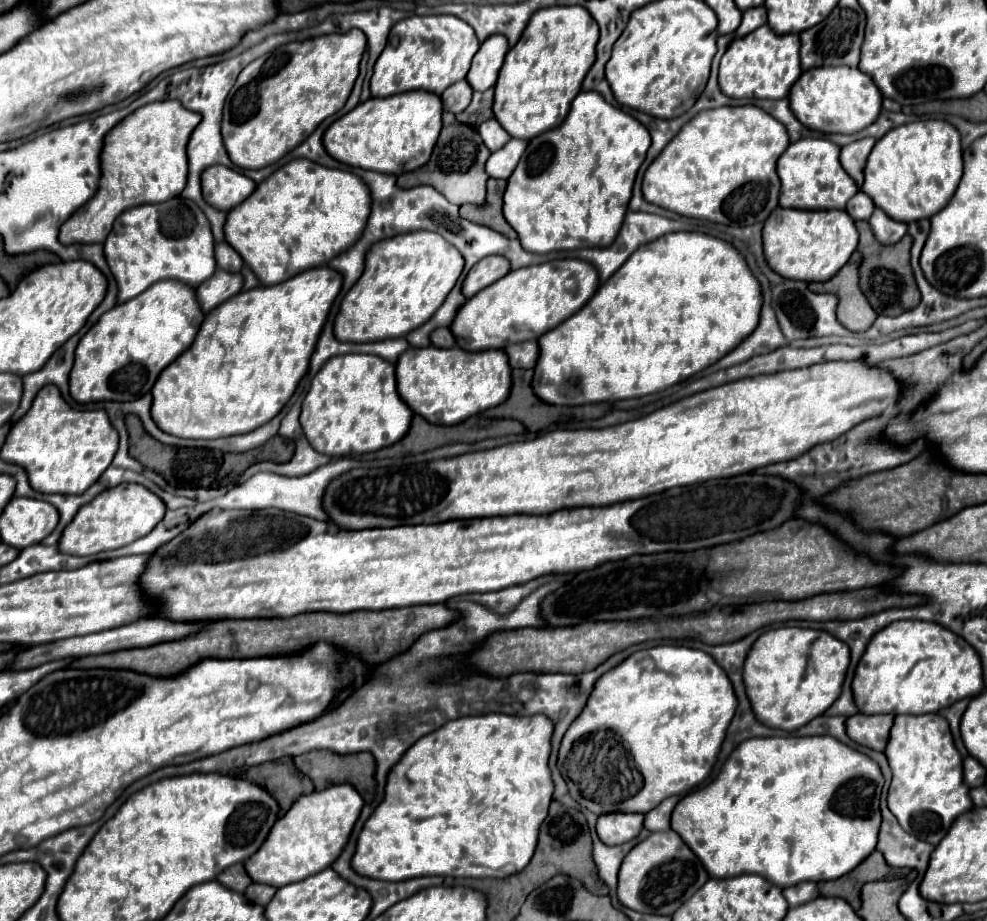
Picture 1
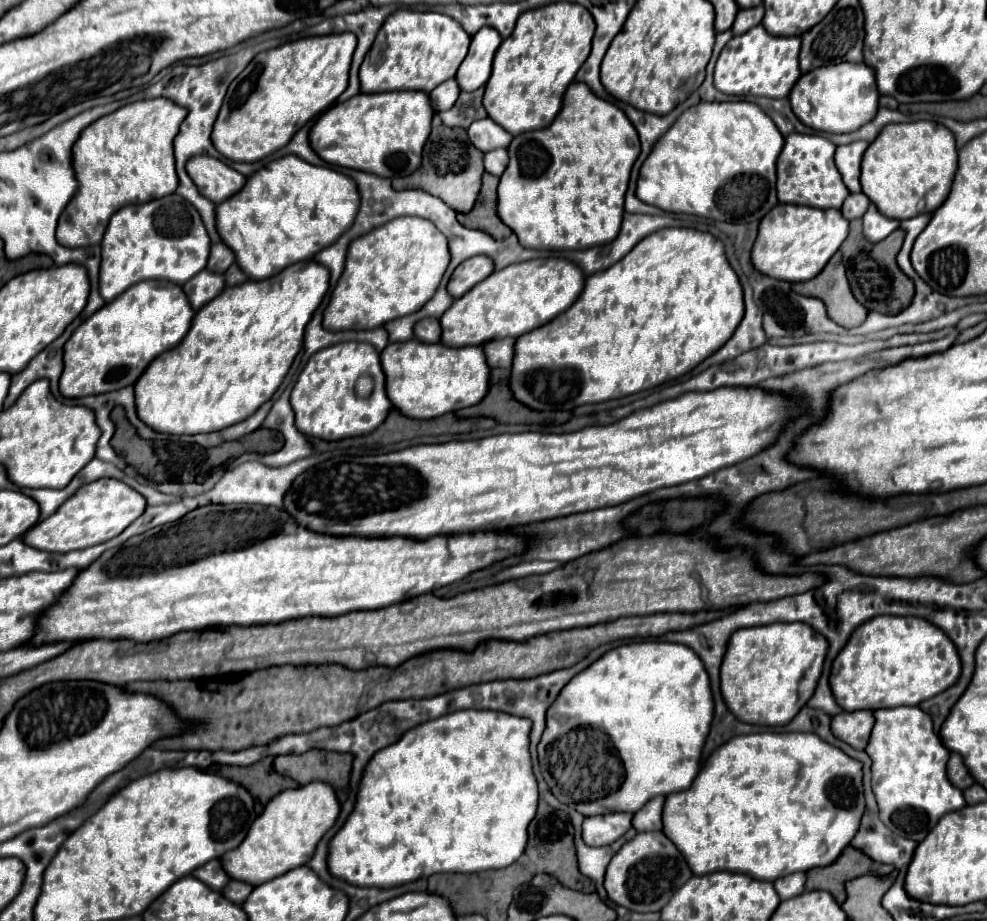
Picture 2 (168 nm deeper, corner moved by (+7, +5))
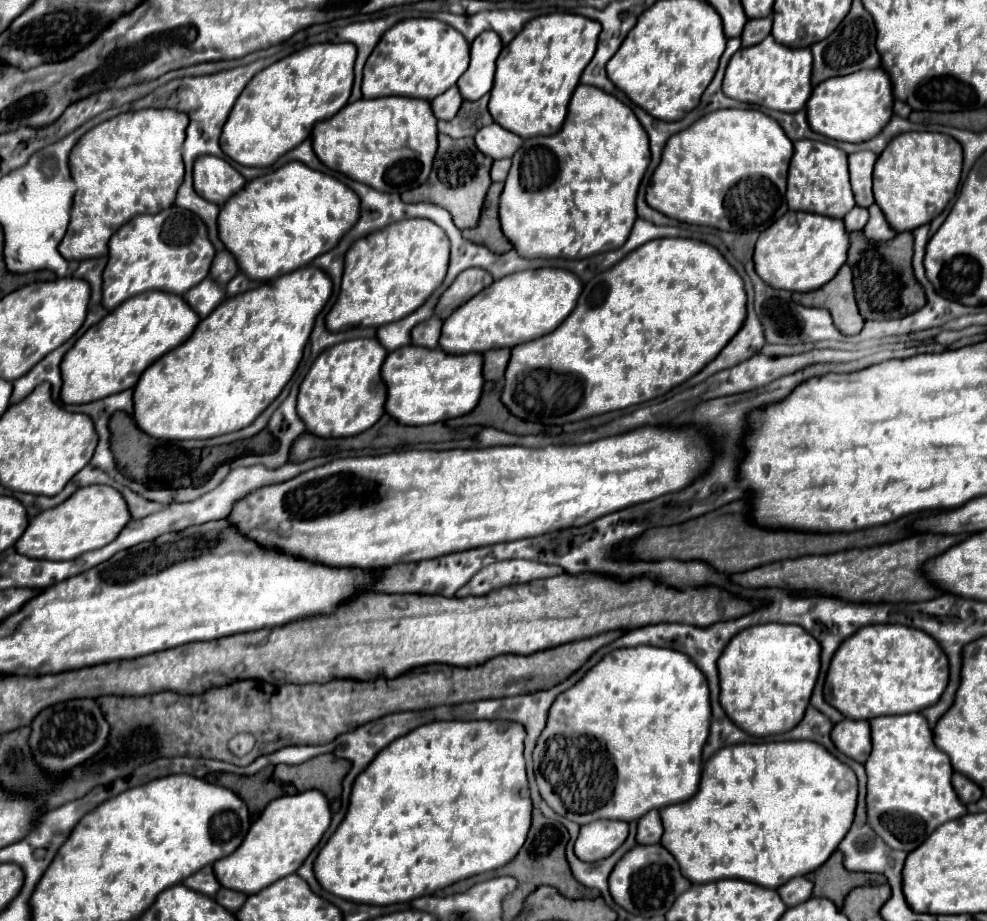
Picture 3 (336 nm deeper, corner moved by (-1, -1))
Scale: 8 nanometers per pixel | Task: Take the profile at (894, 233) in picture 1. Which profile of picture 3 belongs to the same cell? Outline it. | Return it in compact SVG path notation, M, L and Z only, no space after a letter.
M872 204L872 206L868 208L868 212L870 212L870 220L868 220L868 224L864 226L864 236L866 236L868 240L884 242L884 240L890 240L890 238L896 236L896 232L888 226L888 222L886 222L882 210L880 210L876 204Z

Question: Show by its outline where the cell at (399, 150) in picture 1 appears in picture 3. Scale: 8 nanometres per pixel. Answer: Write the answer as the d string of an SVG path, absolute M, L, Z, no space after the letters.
M388 96L381 98L360 98L352 104L346 104L336 116L328 120L320 120L312 128L312 148L316 156L330 170L340 172L352 180L360 180L378 192L396 192L402 194L406 190L418 188L428 180L432 170L432 160L436 154L436 116L430 110L430 102L420 98Z

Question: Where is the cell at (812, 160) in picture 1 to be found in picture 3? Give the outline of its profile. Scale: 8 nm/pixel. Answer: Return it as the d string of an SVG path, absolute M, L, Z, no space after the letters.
M798 140L794 142L794 156L788 170L788 208L812 214L824 214L830 218L842 218L850 208L856 206L848 176L848 156L840 148L828 142Z

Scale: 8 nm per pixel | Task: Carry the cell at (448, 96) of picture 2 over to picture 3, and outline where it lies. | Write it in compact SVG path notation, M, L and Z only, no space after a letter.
M452 86L444 94L436 96L430 104L432 104L432 112L438 120L452 120L452 116L456 116L456 112L460 110L462 96L460 96L458 88Z

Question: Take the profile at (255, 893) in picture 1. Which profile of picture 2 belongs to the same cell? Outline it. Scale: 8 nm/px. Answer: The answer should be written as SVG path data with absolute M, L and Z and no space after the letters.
M230 880L226 884L226 888L222 890L222 894L232 900L234 904L244 904L244 900L248 898L248 894L254 890L254 886L246 884L246 882L240 882L240 880Z

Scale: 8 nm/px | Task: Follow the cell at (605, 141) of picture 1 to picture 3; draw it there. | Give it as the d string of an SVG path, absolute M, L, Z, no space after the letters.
M580 84L570 100L570 110L568 110L568 116L566 116L560 132L556 132L552 136L526 138L524 144L512 156L512 168L508 172L508 178L504 182L504 190L500 196L502 232L514 244L516 252L522 258L578 258L580 260L580 258L588 258L588 256L594 256L600 252L616 250L624 244L624 240L628 240L628 232L632 230L632 224L636 220L636 194L638 194L638 186L640 186L648 166L650 166L650 144L648 144L648 136L646 136L642 124L638 122L636 114L626 104L622 104L618 98L606 94L604 90L600 90L596 86Z

